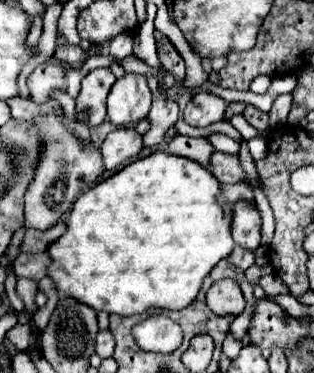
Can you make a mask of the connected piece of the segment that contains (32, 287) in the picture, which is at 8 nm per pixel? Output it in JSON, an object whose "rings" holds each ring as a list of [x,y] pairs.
{"rings":[[[18,279],[18,285],[16,285],[16,293],[18,297],[24,301],[26,309],[30,313],[34,313],[38,307],[34,303],[34,295],[38,291],[38,281],[32,281],[32,279]]]}

